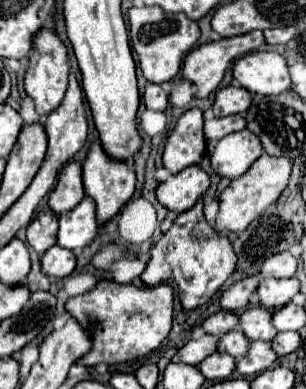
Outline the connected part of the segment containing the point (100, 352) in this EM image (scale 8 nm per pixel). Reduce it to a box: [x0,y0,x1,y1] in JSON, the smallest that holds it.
[65,280,173,364]

